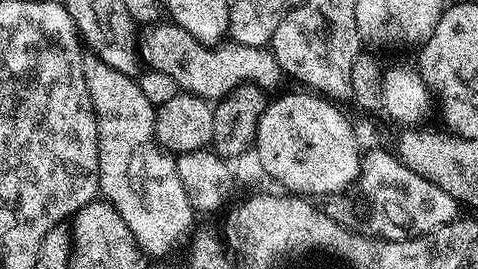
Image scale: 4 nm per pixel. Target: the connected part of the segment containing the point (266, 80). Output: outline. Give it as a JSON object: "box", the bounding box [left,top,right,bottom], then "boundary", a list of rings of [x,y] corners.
{"box":[139,22,280,102],"boundary":[[[157,22],[145,27],[141,32],[144,33],[140,36],[139,59],[143,63],[145,60],[148,63],[145,65],[151,71],[166,74],[176,84],[180,92],[189,92],[191,96],[215,102],[224,99],[225,96],[231,96],[233,92],[243,89],[245,86],[261,90],[260,88],[276,88],[280,84],[280,64],[276,61],[277,53],[267,47],[251,48],[231,42],[221,42],[215,46],[200,44],[190,34],[186,34],[179,26],[171,22],[165,22],[165,24]]]}

